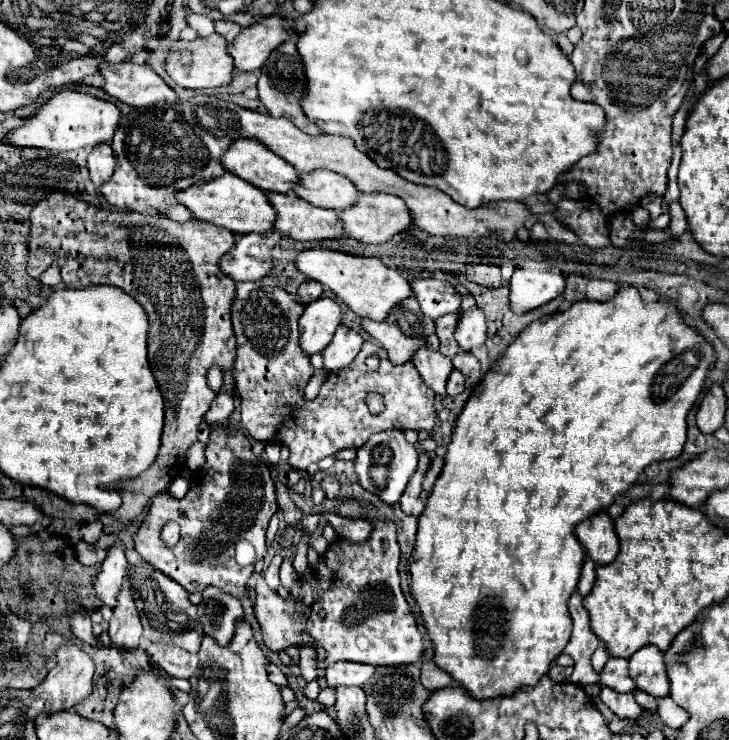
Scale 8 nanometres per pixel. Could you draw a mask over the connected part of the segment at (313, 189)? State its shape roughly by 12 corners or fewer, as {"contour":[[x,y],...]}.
{"contour":[[327,170],[301,174],[299,198],[337,212],[361,196]]}

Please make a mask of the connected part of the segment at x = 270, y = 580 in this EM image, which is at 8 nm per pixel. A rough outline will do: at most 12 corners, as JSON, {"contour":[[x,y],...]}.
{"contour":[[273,558],[263,578],[269,588],[279,588],[281,558]]}

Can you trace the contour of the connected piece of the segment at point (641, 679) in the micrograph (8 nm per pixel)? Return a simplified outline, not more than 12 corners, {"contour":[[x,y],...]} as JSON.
{"contour":[[639,648],[629,676],[651,696],[667,696],[661,650]]}

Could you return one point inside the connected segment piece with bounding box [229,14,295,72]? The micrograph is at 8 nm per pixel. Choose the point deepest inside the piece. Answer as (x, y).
(250, 49)

